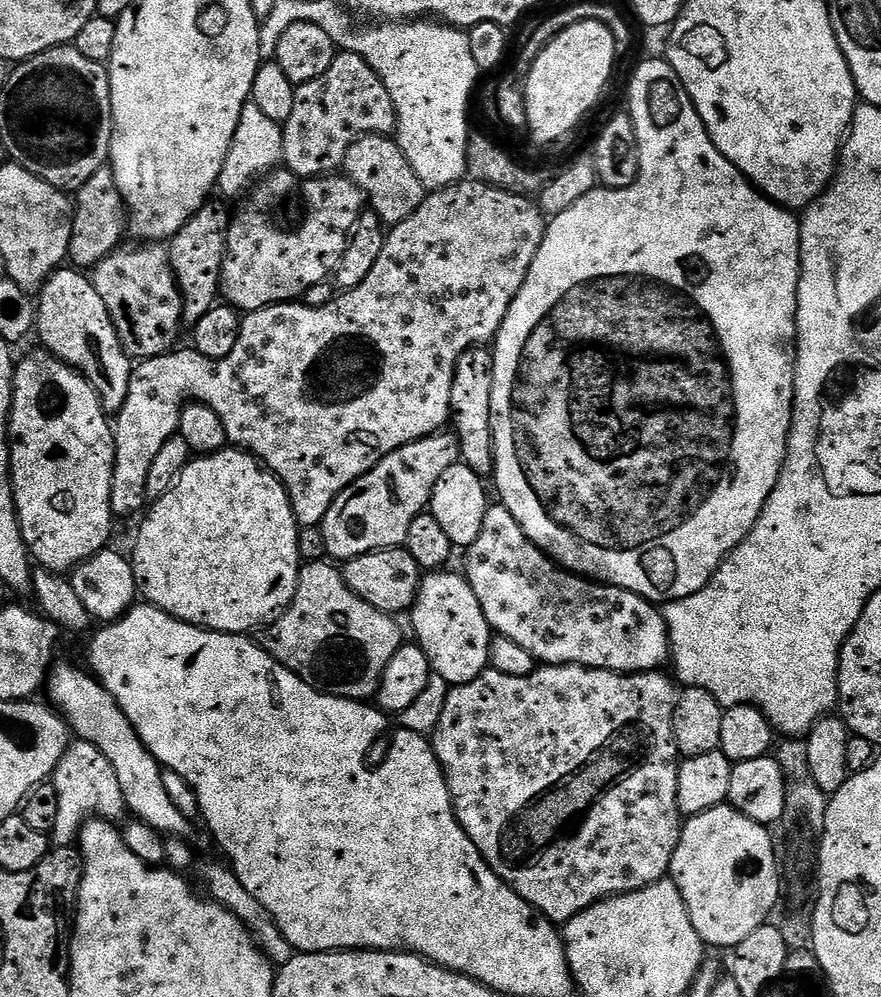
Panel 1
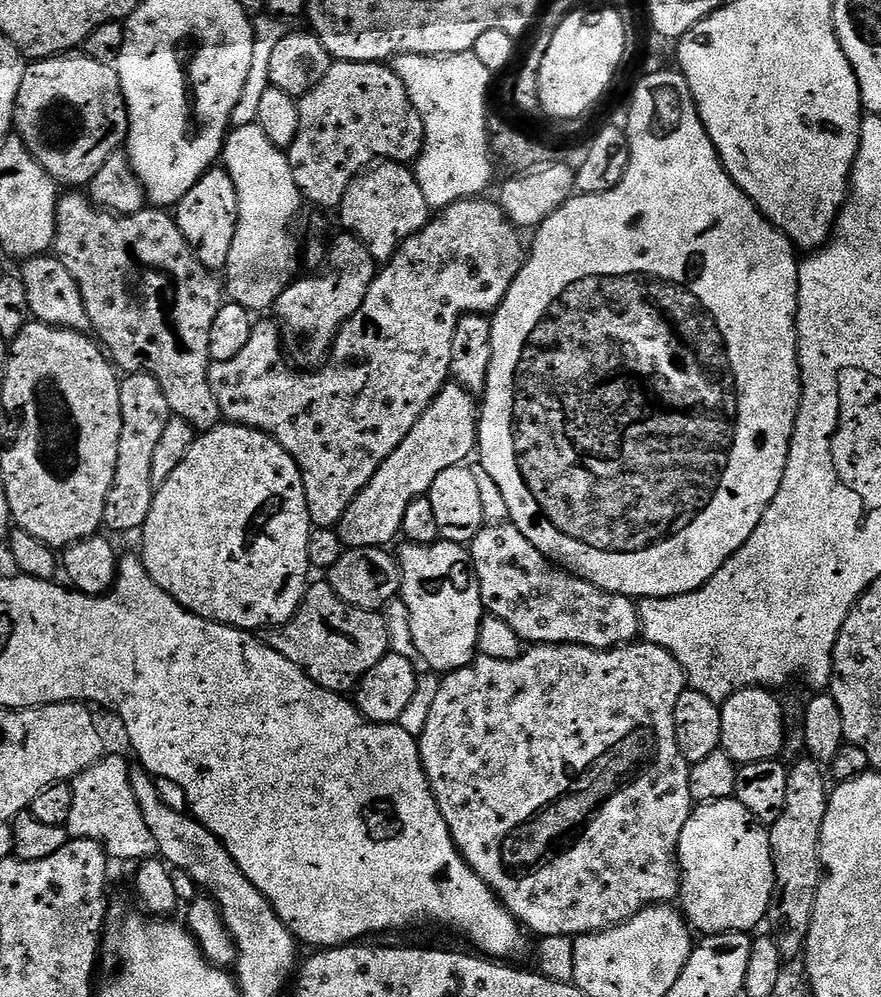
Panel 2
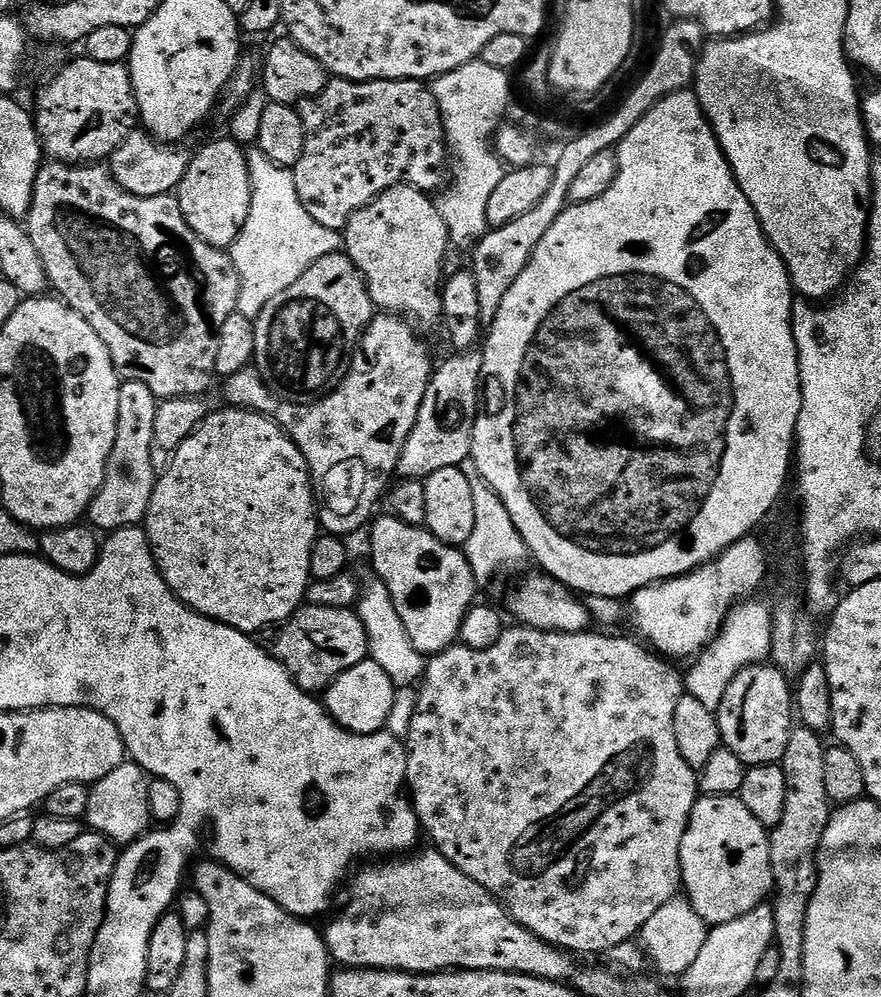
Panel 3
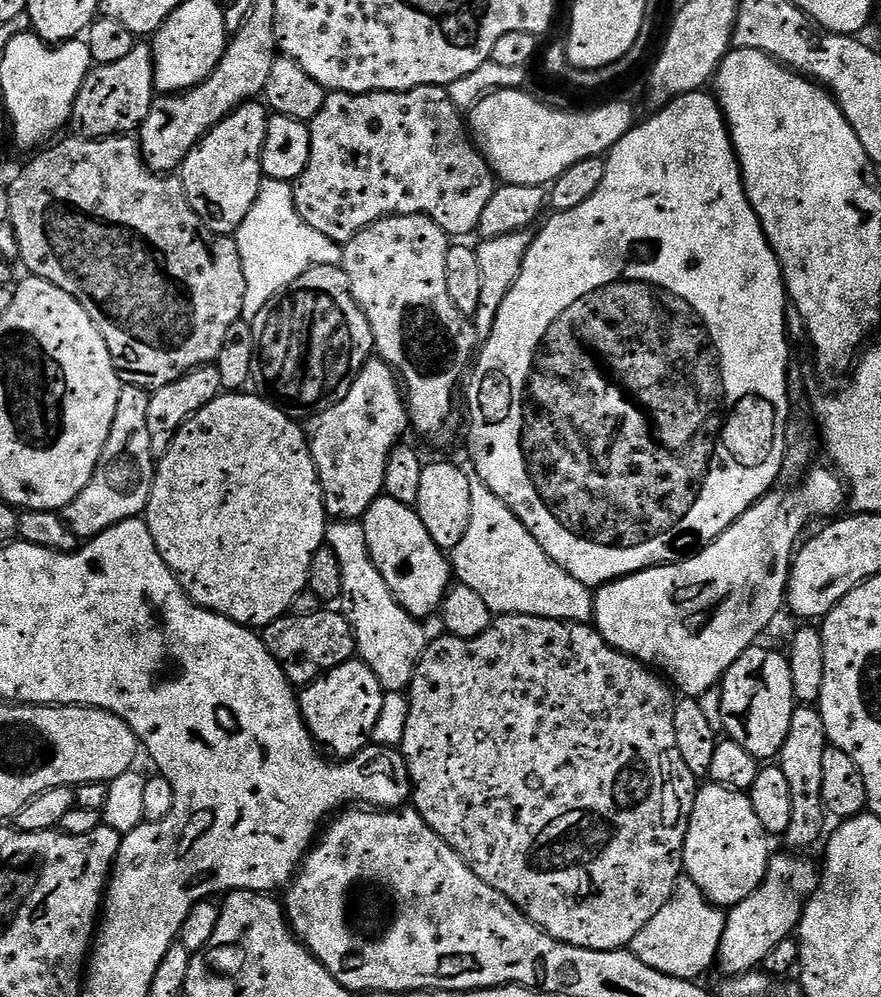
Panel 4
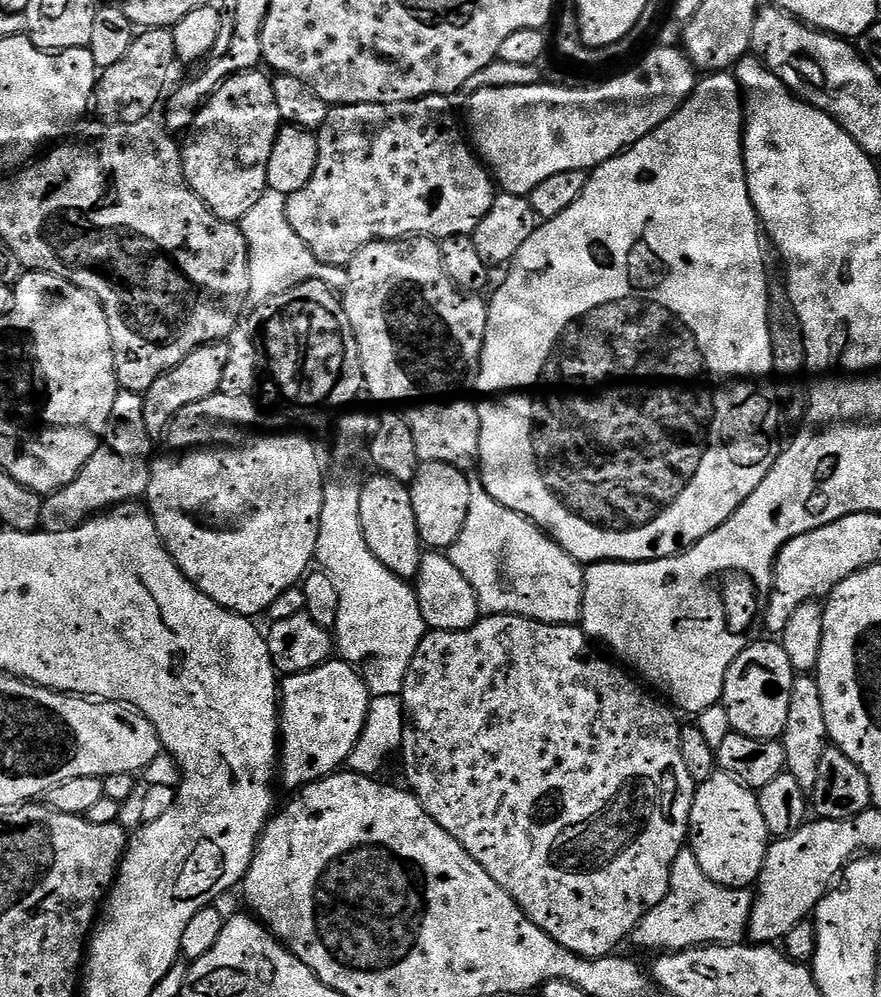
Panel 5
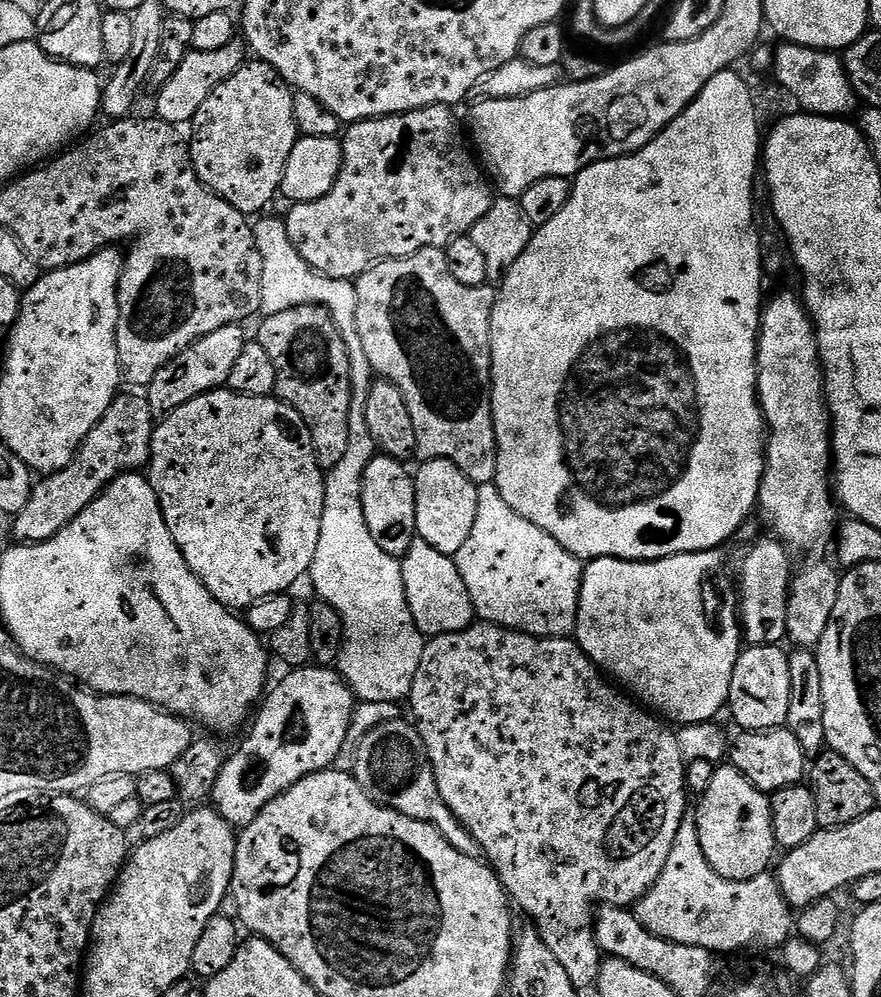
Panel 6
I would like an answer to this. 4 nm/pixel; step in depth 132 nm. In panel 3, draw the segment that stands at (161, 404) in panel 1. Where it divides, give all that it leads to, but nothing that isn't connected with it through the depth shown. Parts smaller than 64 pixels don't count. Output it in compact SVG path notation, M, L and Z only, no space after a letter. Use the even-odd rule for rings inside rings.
M377 315L369 322L363 338L356 345L348 377L329 396L310 404L280 399L252 366L227 377L224 396L228 400L225 401L233 408L247 408L249 412L271 416L306 458L318 501L318 524L327 535L348 538L364 523L365 527L377 511L375 508L380 495L389 491L393 483L392 475L397 475L402 450L410 438L410 430L414 430L414 422L418 422L418 410L422 406L422 398L426 398L434 371L434 359L428 353L427 346L416 337L415 330L407 319L399 315ZM131 378L121 383L118 394L118 434L114 438L114 450L110 450L102 486L86 513L87 523L101 533L111 534L120 528L135 528L143 525L144 519L148 517L150 498L158 479L154 462L150 462L157 403L150 386Z

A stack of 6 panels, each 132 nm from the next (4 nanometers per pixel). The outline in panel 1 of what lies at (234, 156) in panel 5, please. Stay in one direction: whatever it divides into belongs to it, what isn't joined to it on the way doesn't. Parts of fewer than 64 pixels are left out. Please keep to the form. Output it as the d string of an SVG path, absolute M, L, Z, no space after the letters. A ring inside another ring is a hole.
M204 204L182 230L173 236L167 245L168 257L180 287L180 297L184 303L183 323L195 326L198 318L215 308L220 296L220 275L224 265L224 255L228 253L228 225L230 212L220 204Z

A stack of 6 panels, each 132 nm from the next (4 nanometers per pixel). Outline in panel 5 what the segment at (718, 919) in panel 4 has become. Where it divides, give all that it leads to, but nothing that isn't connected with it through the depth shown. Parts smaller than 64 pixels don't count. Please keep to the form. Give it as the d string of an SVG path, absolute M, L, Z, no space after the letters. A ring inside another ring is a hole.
M685 846L674 860L666 898L644 915L634 940L644 948L653 948L656 954L682 952L710 944L738 944L748 936L753 901L753 893L748 888L727 888L706 878L691 847Z

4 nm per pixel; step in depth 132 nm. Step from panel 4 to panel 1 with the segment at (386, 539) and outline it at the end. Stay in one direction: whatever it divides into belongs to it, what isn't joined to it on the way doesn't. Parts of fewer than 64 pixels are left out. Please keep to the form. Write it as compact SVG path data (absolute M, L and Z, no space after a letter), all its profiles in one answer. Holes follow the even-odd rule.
M432 570L420 581L420 589L416 595L416 603L410 609L412 616L412 628L416 631L415 643L426 654L433 673L442 678L450 686L474 682L489 667L488 655L494 635L486 622L486 614L482 614L482 606L474 594L474 590L468 585L463 575L455 576L449 570Z

